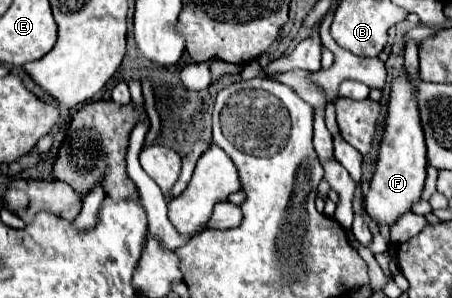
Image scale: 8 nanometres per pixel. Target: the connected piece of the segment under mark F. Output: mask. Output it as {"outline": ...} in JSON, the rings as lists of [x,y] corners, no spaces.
{"outline":[[[408,73],[396,75],[392,81],[392,93],[388,103],[388,115],[384,125],[384,135],[378,149],[376,171],[370,181],[370,191],[364,197],[366,211],[376,219],[376,223],[392,225],[402,213],[410,211],[412,203],[420,199],[424,179],[426,179],[426,141],[420,127],[420,109],[416,103],[416,83]]]}

